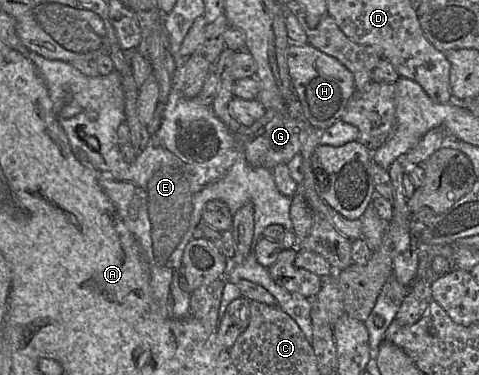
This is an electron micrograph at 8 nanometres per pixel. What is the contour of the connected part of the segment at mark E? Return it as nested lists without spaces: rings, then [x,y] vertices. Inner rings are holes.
[[[32,51],[24,55],[32,61],[42,76],[56,113],[69,102],[76,102],[81,107],[77,115],[69,119],[59,118],[60,124],[66,133],[73,154],[84,166],[93,171],[100,187],[115,206],[124,225],[136,238],[149,265],[150,286],[162,315],[174,319],[190,315],[191,294],[180,287],[183,251],[192,239],[203,237],[203,232],[197,225],[202,221],[204,205],[210,200],[220,200],[228,206],[232,215],[248,203],[251,203],[254,208],[254,234],[251,250],[243,259],[229,260],[225,282],[237,285],[241,280],[248,280],[256,283],[266,289],[277,300],[277,306],[293,320],[295,316],[299,320],[302,319],[302,315],[296,314],[295,311],[297,303],[306,305],[311,303],[311,299],[299,293],[289,292],[276,284],[268,269],[257,262],[254,251],[255,245],[263,237],[263,230],[267,226],[278,224],[286,230],[293,230],[290,219],[292,198],[278,191],[269,169],[254,167],[247,162],[239,134],[231,133],[214,115],[210,106],[201,105],[195,98],[185,98],[180,91],[172,88],[159,130],[150,137],[146,148],[137,155],[134,162],[128,163],[121,156],[117,135],[119,125],[125,121],[125,95],[119,72],[113,70],[108,75],[89,77],[75,69],[70,63],[46,59]],[[90,111],[98,113],[96,120],[88,118]]]

